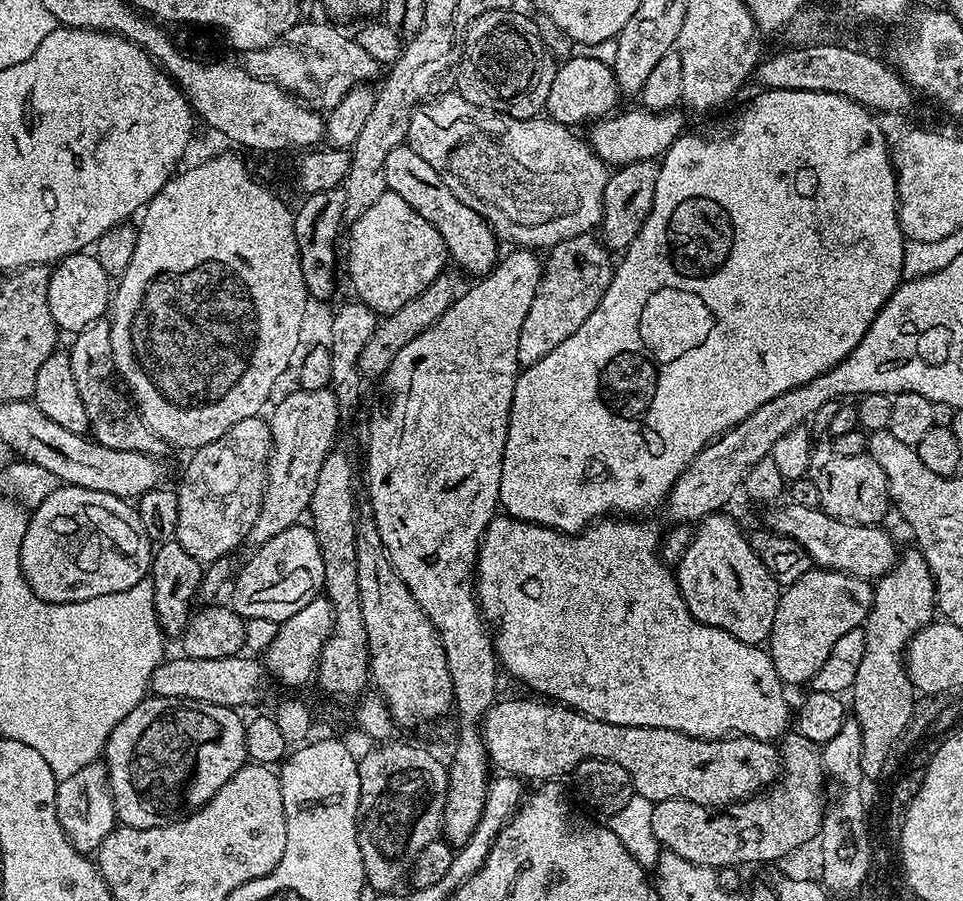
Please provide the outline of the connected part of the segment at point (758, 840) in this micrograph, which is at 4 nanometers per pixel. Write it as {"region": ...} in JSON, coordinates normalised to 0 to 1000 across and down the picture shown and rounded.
{"region":[[[822,810],[809,822],[808,834],[812,849],[812,860],[807,869],[796,877],[778,883],[751,899],[740,903],[728,892],[715,888],[682,888],[679,891],[679,930],[683,930],[686,942],[704,948],[704,952],[712,952],[712,957],[728,959],[740,966],[763,963],[771,959],[798,959],[801,954],[810,954],[821,948],[826,941],[848,931],[856,911],[858,887],[856,888],[856,870],[858,858],[852,840],[853,831],[842,826],[839,820]]]}

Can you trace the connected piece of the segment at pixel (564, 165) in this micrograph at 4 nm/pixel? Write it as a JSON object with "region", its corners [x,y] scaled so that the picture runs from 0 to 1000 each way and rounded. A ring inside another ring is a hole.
{"region":[[[466,104],[428,125],[422,158],[431,169],[438,171],[447,184],[456,186],[470,201],[479,200],[499,222],[499,228],[508,226],[516,231],[532,248],[528,257],[544,270],[541,272],[569,277],[582,266],[614,259],[627,239],[627,212],[633,194],[632,183],[621,175],[610,154],[601,155],[594,147],[597,145],[591,139],[577,133],[530,131],[520,124],[494,120],[476,104]]]}

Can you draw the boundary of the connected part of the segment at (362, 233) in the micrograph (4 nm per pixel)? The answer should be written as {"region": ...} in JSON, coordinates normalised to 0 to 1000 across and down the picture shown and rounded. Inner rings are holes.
{"region":[[[401,212],[393,224],[388,224],[370,244],[364,245],[366,259],[361,262],[361,311],[366,314],[369,332],[375,333],[386,346],[402,349],[414,344],[432,329],[438,327],[444,317],[462,301],[461,295],[466,287],[463,273],[459,269],[459,260],[426,229],[413,215]]]}

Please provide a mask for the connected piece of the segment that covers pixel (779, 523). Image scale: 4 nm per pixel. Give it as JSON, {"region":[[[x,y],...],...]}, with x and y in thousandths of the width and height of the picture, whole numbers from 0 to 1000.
{"region":[[[821,557],[807,558],[799,563],[796,568],[796,585],[809,595],[825,597],[825,602],[837,610],[846,629],[863,630],[865,635],[880,635],[882,639],[909,646],[919,639],[933,620],[933,607],[918,584],[874,579],[858,570],[853,563],[829,562]]]}

